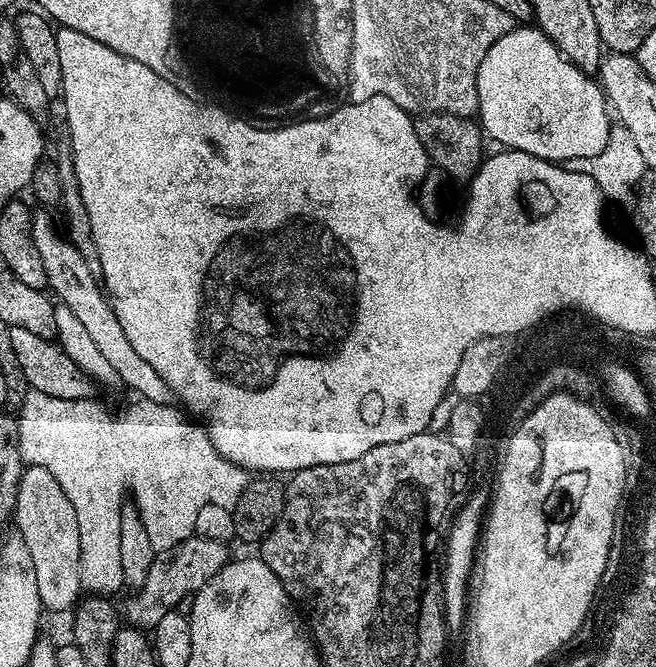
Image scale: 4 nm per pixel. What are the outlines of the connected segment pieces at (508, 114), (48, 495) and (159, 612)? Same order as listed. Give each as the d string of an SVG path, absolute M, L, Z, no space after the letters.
M516 26L486 50L482 66L478 66L478 123L483 135L504 150L534 154L553 162L574 158L590 158L598 154L608 141L610 105L603 88L589 73L571 64L535 26Z
M42 466L25 467L16 499L14 528L19 532L30 558L34 558L34 575L38 577L38 598L45 609L67 613L81 599L80 539L78 514L66 498L66 490L58 486L58 478Z
M193 534L189 540L183 540L171 554L157 559L150 566L150 574L146 574L146 582L131 593L132 597L125 602L128 611L129 625L141 630L151 630L167 612L176 611L178 602L186 595L202 590L218 570L222 570L230 559L229 545L222 540L211 540Z

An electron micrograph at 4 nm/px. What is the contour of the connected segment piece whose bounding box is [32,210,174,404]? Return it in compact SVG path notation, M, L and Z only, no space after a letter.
M40 210L33 215L32 233L34 247L38 250L38 255L42 257L42 266L46 270L51 295L59 303L65 304L70 314L78 318L78 322L82 322L82 327L90 333L90 338L98 346L98 350L110 362L110 366L114 366L114 374L118 374L123 387L126 386L130 391L137 392L135 395L139 399L159 404L172 404L174 397L170 386L166 386L166 382L162 382L162 376L154 370L154 366L150 366L150 362L142 362L138 350L130 346L130 338L126 338L126 330L122 330L122 322L118 322L114 314L112 301L102 291L97 273L90 266L86 266L86 260L68 241L67 235L63 231L56 232L47 214L49 214L47 211Z

